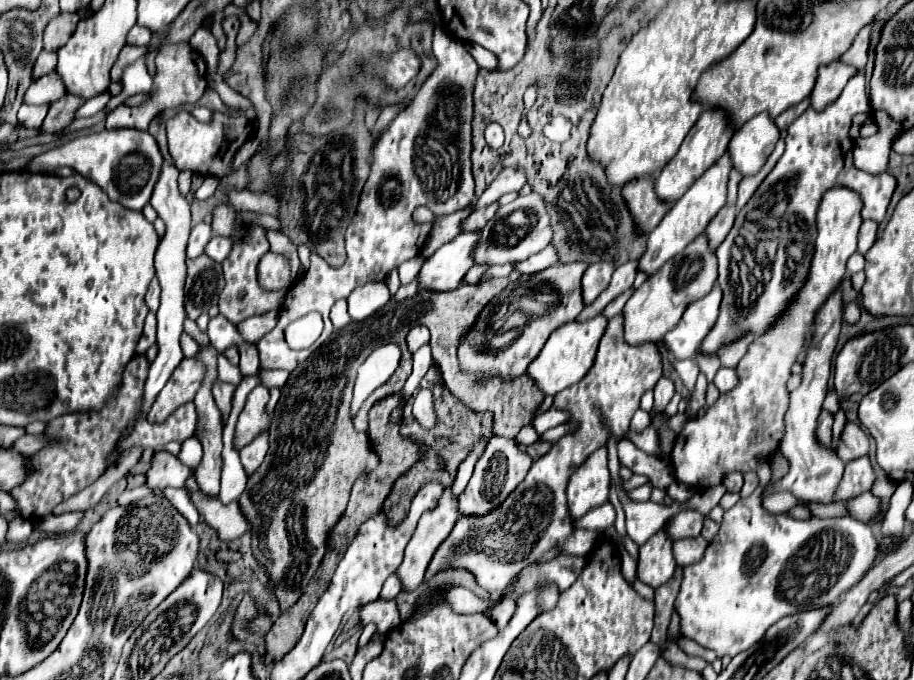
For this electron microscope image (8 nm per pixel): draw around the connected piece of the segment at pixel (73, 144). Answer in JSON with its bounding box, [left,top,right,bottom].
[27,128,163,210]

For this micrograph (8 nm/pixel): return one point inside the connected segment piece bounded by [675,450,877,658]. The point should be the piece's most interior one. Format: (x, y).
(759, 568)

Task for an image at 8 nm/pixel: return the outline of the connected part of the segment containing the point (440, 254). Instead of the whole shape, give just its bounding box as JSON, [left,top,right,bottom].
[417,232,477,292]

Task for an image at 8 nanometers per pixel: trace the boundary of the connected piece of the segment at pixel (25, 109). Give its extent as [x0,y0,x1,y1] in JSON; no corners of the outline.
[17,104,49,129]

